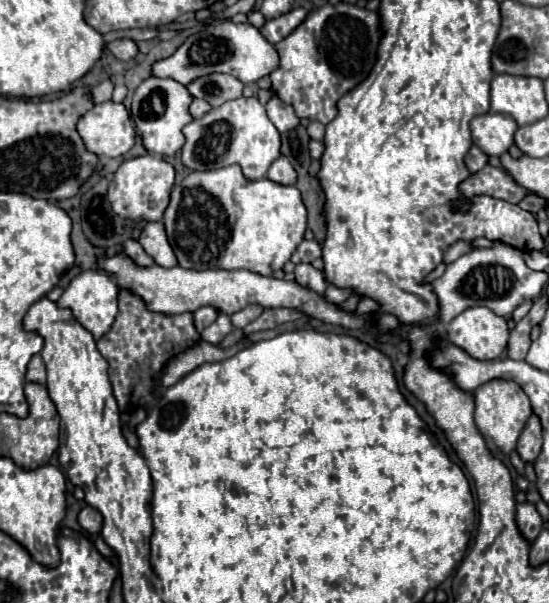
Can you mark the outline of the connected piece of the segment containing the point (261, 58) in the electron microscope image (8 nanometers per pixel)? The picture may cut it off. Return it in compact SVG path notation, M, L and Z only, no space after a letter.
M223 20L217 26L209 26L203 32L189 36L169 58L157 60L151 66L151 76L171 78L183 86L189 86L193 80L207 76L211 72L223 72L239 78L243 84L257 82L261 76L271 74L279 64L277 50L269 44L255 26L249 22L235 24L231 20Z

